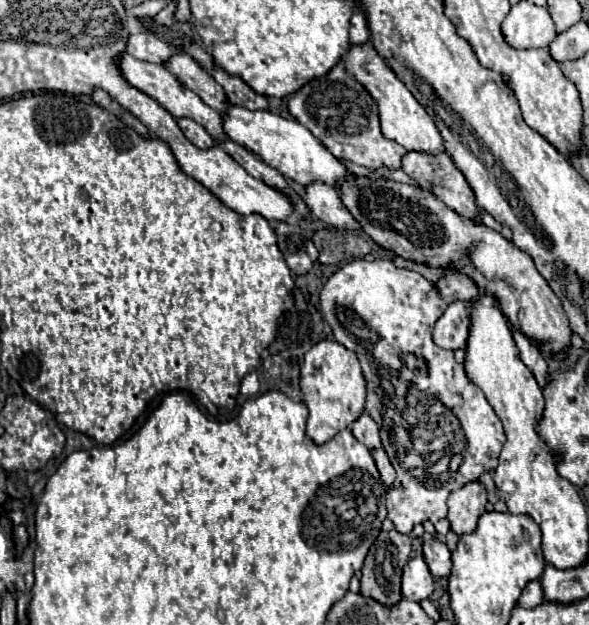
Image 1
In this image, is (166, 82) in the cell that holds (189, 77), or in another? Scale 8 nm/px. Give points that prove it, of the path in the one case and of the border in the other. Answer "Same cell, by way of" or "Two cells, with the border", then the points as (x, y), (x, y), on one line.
Two cells, with the border (165, 64), (166, 69), (178, 79), (179, 84), (182, 84), (183, 88), (195, 93), (195, 96), (200, 97), (206, 105), (209, 105), (221, 114)

